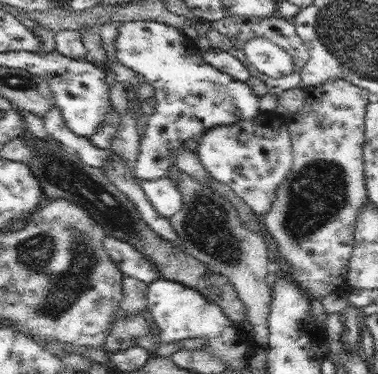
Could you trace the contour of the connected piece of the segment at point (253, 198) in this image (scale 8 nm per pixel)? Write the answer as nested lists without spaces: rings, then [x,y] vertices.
[[[261,111],[251,120],[241,120],[231,126],[211,128],[199,140],[197,156],[213,179],[229,186],[239,198],[250,206],[251,211],[255,215],[261,215],[261,218],[271,210],[277,186],[285,180],[294,158],[289,126],[285,124],[285,117],[281,114],[277,116],[274,111]]]

